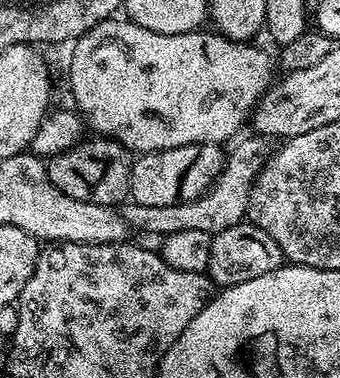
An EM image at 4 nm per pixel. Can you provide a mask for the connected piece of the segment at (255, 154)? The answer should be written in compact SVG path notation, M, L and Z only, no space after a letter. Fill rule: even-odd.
M252 138L243 140L230 155L228 152L224 156L221 174L198 199L171 205L139 205L129 201L120 208L119 214L130 229L142 227L147 234L157 235L156 237L183 233L186 229L199 229L212 237L223 233L223 229L231 229L231 225L240 223L246 218L253 182L271 154L271 143L268 138Z

